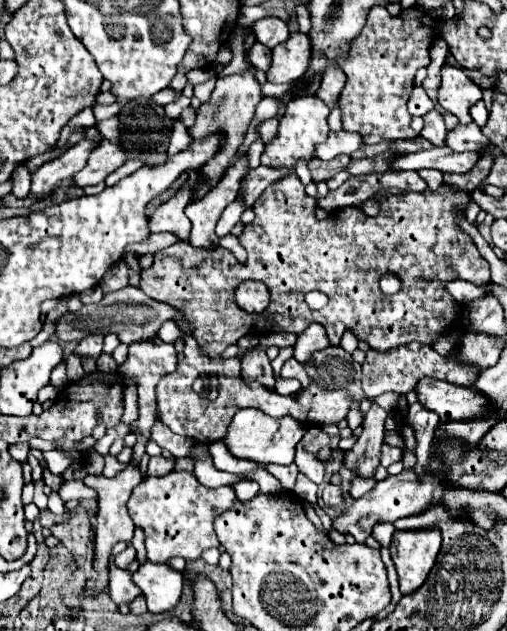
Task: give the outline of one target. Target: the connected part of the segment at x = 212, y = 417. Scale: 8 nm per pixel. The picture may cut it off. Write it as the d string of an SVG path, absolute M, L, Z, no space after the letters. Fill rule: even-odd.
M166 321L158 332L158 337L166 343L174 343L179 337L185 340L184 359L179 363L177 371L165 375L157 387L157 403L159 403L159 421L167 425L173 433L189 437L197 443L213 443L223 439L229 421L233 415L243 407L259 409L271 417L293 417L299 423L313 427L313 425L337 425L341 419L347 417L353 403L361 403L365 393L361 389L361 365L353 363L351 355L343 351L339 345L331 345L327 349L315 351L311 359L303 365L311 383L307 389L301 389L295 395L279 395L275 389L263 387L259 381L247 381L241 377L241 359L210 358L203 355L201 348L194 338L184 334L173 321ZM215 375L217 383L217 397L209 399L207 395L199 395L193 391L193 381L203 377L209 379Z

